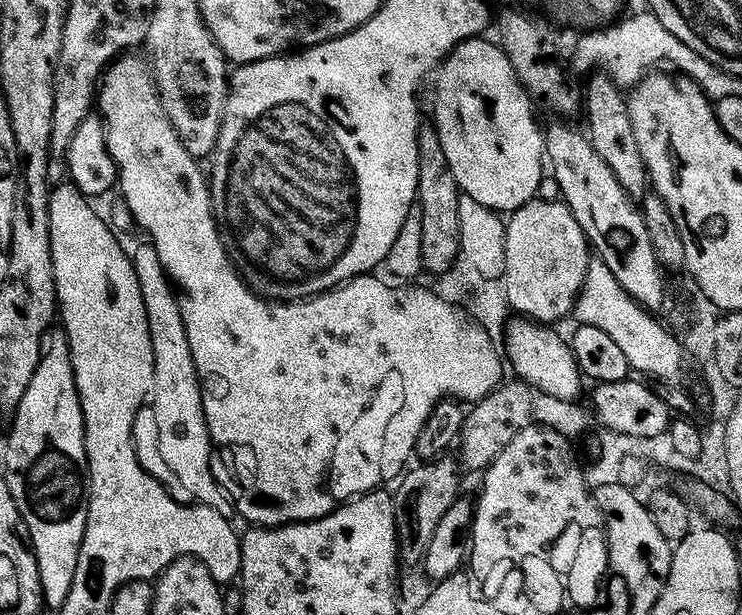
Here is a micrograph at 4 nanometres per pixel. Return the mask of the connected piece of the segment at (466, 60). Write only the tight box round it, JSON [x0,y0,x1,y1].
[434,38,546,214]

